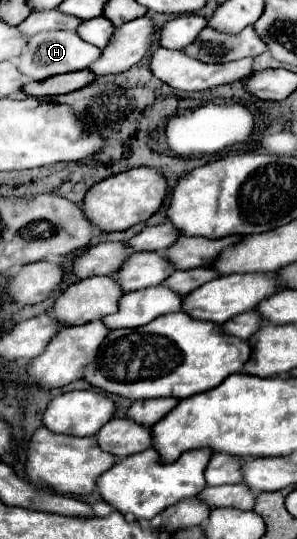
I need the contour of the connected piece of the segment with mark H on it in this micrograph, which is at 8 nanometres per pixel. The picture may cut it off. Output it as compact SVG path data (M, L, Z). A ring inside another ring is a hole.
M45 31L29 37L27 49L19 57L19 71L25 75L29 81L43 81L49 75L59 75L59 73L69 73L81 71L88 68L95 59L101 57L101 49L95 45L83 41L77 31Z

